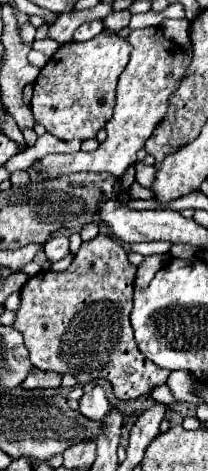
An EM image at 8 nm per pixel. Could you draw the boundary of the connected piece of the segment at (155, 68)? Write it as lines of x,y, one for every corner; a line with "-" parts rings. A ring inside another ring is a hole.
140,28
132,30
126,42
132,46
130,62
120,74
116,90
116,108
112,120
106,124
108,138
94,152
74,152
74,154
48,154
32,166
44,178
58,178
60,174
72,172
108,172
122,176
124,170
136,162
136,152
152,136
156,124
164,118
168,110
168,98
176,90
178,80
186,74
190,58
182,54
182,48
172,40
164,38
160,28

